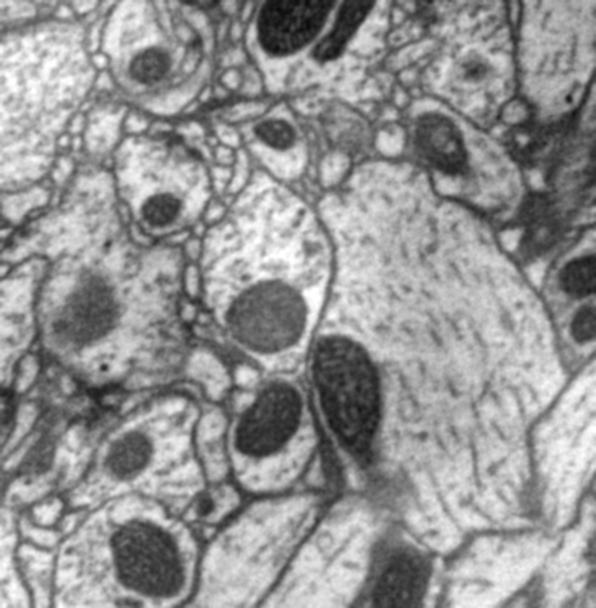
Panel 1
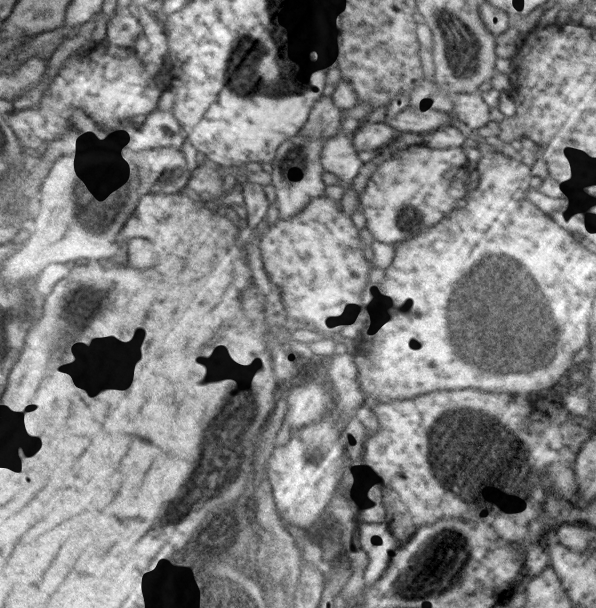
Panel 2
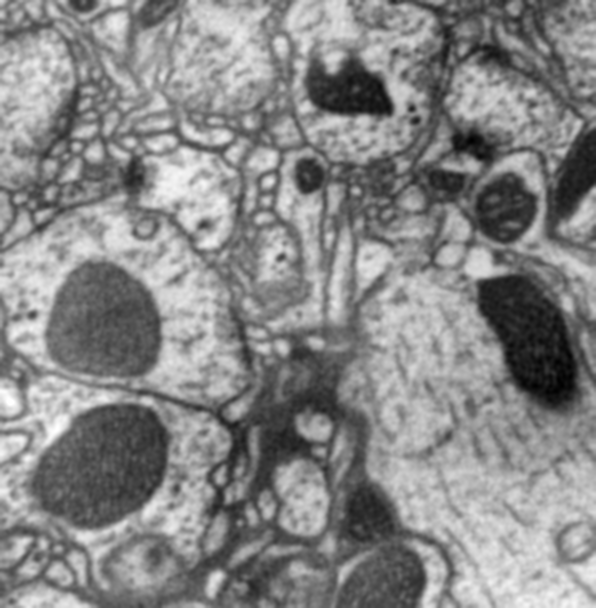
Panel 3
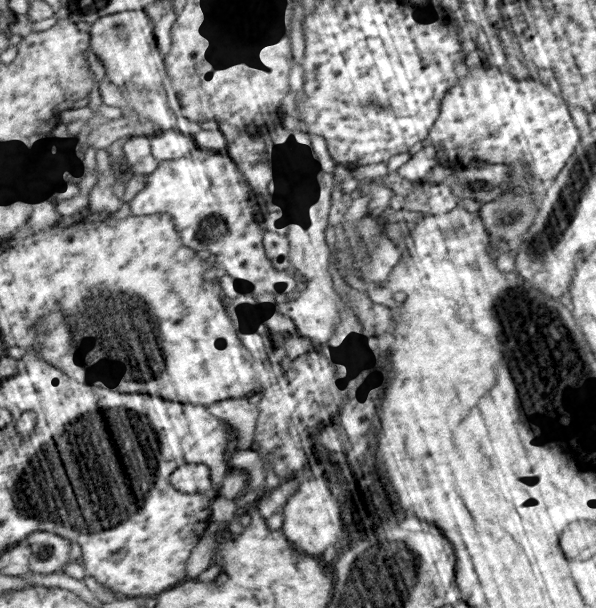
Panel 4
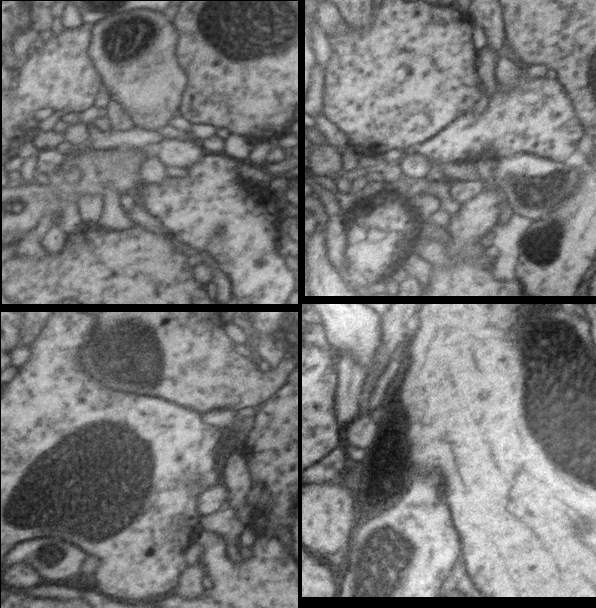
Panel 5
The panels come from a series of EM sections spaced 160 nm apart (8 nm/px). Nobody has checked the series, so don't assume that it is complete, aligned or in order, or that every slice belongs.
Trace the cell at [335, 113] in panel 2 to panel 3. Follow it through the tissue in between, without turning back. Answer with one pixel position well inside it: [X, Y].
[287, 134]

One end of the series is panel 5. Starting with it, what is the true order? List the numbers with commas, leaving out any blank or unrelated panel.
5, 4, 3, 2, 1

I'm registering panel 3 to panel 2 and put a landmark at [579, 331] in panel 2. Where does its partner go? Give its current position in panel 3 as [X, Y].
[16, 331]

